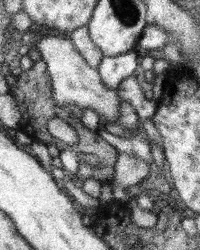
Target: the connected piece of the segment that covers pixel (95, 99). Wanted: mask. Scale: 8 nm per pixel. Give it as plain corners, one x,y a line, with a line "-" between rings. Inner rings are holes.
36,33
37,43
34,49
41,53
46,63
47,73
52,85
51,96
58,106
75,104
81,109
93,109
105,123
113,123
121,116
122,100
116,90
103,84
97,68
91,68
73,46
67,35

